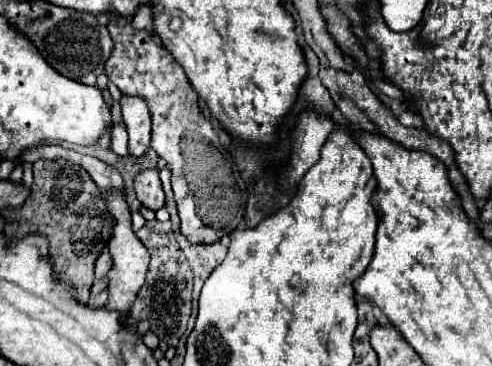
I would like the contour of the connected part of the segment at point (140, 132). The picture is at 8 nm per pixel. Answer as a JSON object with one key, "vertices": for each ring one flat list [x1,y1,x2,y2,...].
{"vertices":[[121,97,123,121,129,133,129,153,141,157,149,149,151,141,151,113,143,99,139,97]]}

